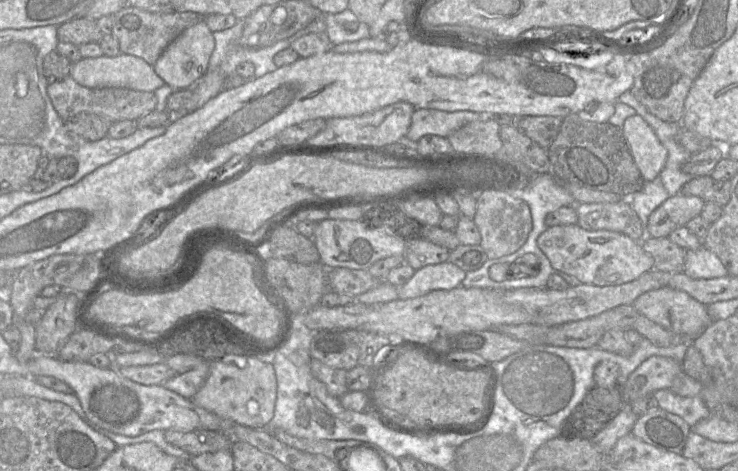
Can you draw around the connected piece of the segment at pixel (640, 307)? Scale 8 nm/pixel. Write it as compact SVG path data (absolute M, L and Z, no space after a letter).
M669 287L640 295L633 306L640 315L688 338L698 336L712 321L706 305L684 291Z

